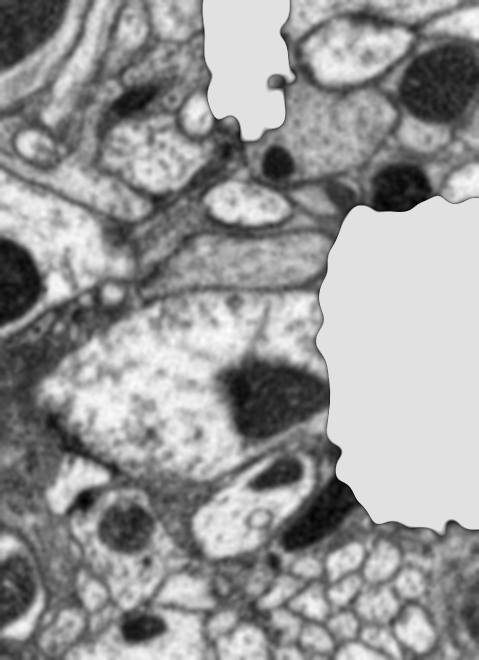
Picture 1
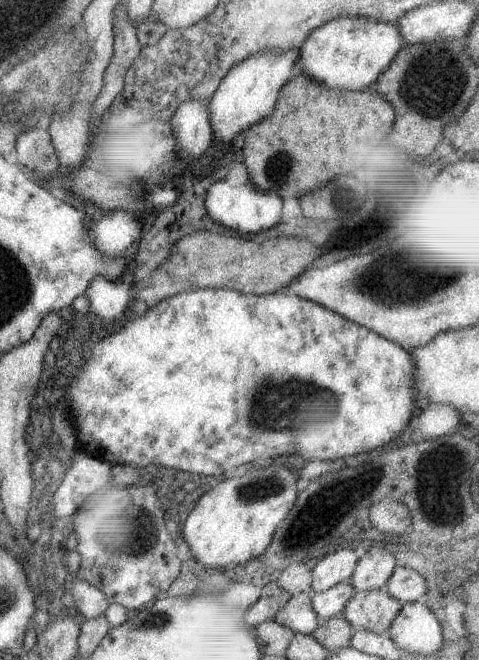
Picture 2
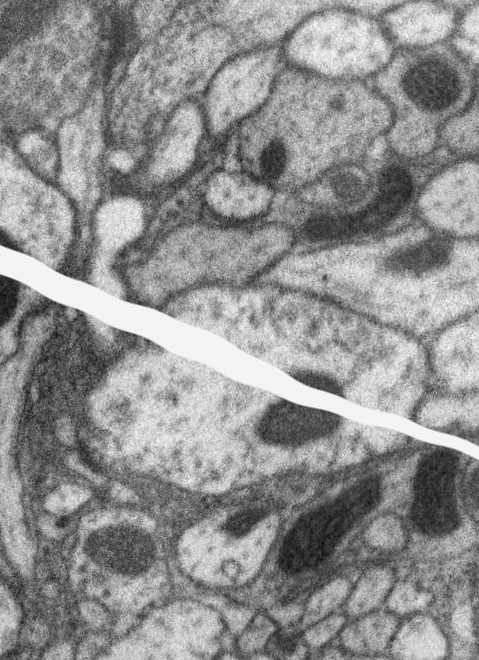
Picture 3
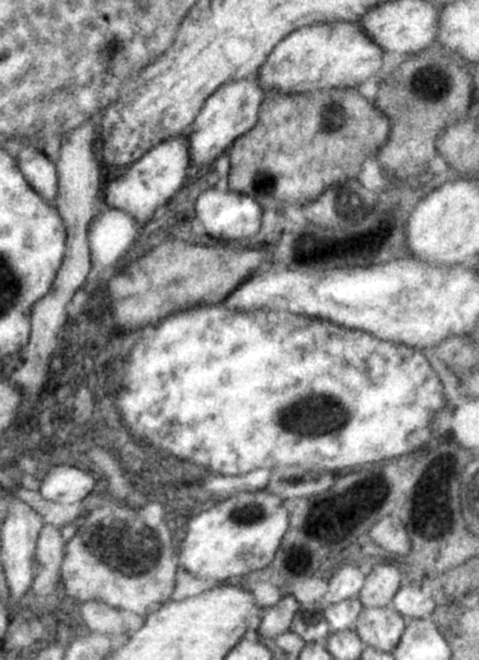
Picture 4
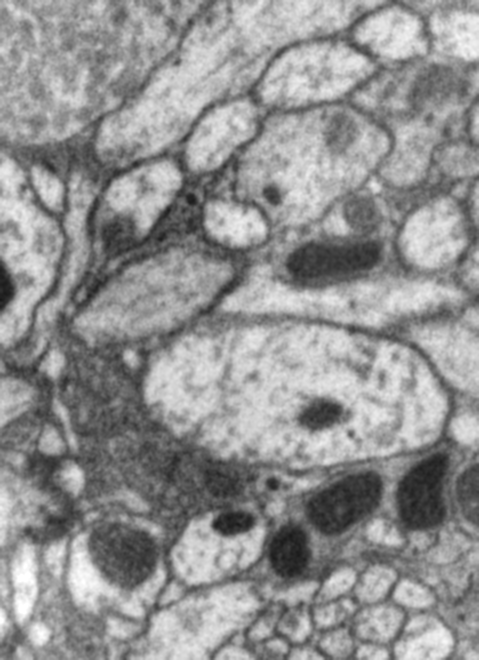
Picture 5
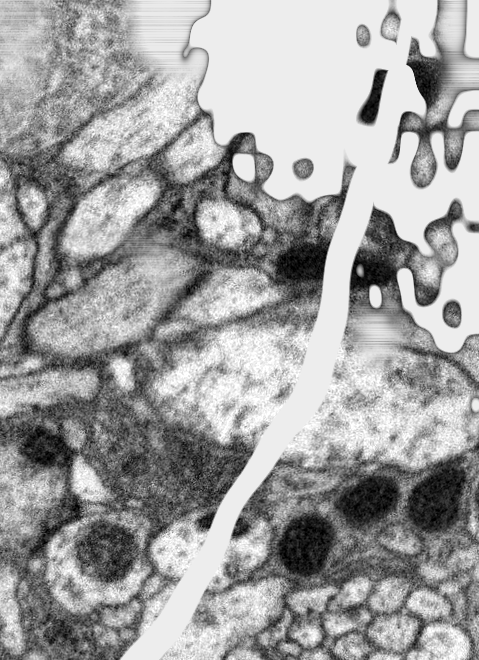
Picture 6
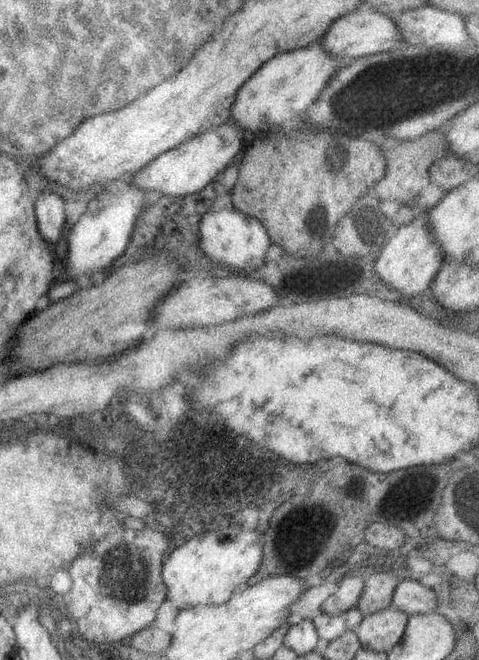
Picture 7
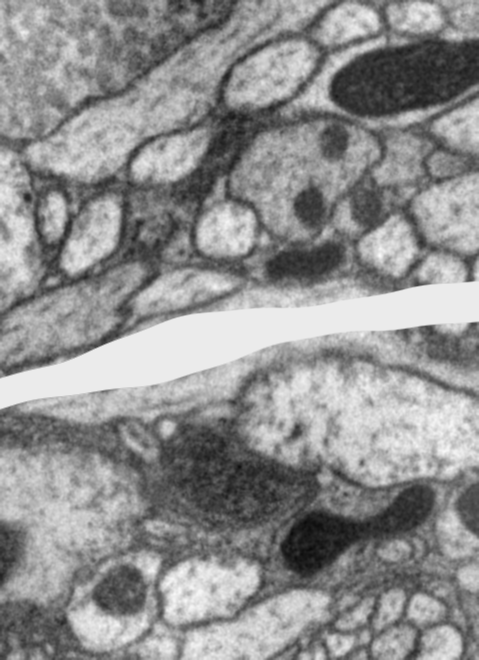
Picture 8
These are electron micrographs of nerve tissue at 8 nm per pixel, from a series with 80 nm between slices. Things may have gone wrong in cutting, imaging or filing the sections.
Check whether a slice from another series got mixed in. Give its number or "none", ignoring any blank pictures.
none

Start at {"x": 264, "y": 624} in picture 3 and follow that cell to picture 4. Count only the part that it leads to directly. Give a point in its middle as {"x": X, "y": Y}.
{"x": 276, "y": 620}

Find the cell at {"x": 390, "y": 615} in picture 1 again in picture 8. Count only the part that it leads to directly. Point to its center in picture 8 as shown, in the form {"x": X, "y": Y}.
{"x": 394, "y": 645}

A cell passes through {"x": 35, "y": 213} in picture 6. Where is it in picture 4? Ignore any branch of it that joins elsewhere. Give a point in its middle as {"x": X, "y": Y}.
{"x": 37, "y": 170}

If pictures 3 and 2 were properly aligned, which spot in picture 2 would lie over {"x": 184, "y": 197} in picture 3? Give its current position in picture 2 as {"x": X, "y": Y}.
{"x": 181, "y": 210}

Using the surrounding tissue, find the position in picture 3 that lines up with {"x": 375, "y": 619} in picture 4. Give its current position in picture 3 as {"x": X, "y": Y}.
{"x": 365, "y": 630}

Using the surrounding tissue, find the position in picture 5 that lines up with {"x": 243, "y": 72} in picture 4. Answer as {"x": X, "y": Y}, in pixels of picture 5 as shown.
{"x": 249, "y": 77}

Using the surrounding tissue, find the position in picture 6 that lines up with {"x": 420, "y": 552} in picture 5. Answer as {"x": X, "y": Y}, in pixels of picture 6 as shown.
{"x": 435, "y": 559}

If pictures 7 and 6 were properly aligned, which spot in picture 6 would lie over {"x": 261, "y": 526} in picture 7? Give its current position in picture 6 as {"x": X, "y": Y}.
{"x": 267, "y": 522}

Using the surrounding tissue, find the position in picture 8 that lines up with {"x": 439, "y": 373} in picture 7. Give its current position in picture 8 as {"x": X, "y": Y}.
{"x": 430, "y": 390}

